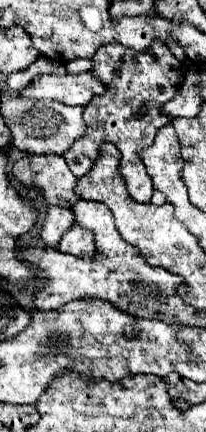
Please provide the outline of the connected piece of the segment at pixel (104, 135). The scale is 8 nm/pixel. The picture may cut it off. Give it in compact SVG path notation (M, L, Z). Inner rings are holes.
M156 43L156 47L148 51L148 55L138 55L138 51L120 45L100 47L100 53L96 53L92 61L92 75L106 83L108 91L94 99L88 107L84 107L86 133L76 139L76 143L62 157L66 159L70 171L76 177L82 177L92 169L94 161L98 159L98 147L102 143L114 143L122 155L118 171L126 181L128 193L138 203L148 203L152 197L152 181L148 179L148 173L142 167L144 163L140 163L138 151L140 147L150 147L158 129L168 123L168 119L160 115L160 107L170 101L180 89L180 83L186 75L186 63L178 61L170 53L170 49L164 47L164 43ZM142 105L148 105L148 115L138 119L138 111Z

